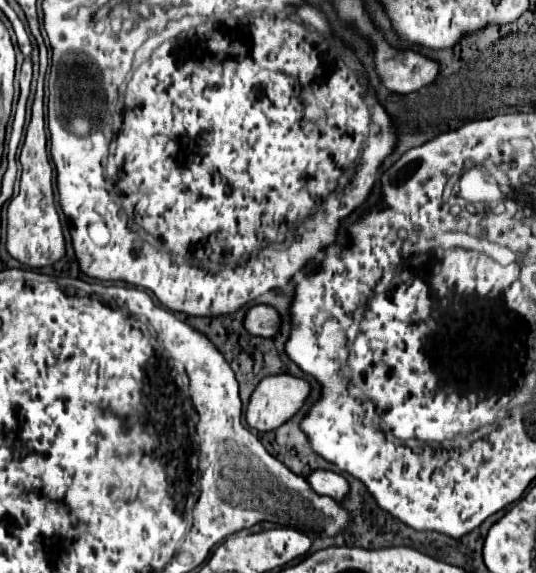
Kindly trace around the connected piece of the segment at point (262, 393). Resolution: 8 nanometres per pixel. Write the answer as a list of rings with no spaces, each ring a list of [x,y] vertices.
[[[269,375],[251,395],[247,423],[259,431],[273,431],[289,421],[311,393],[311,383],[293,375]]]

